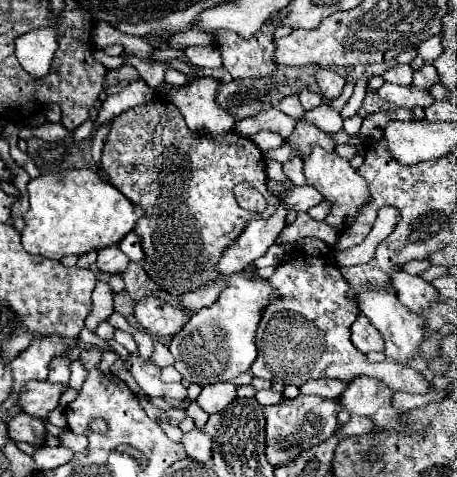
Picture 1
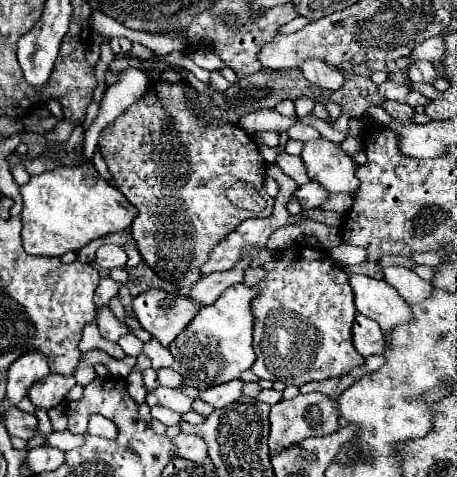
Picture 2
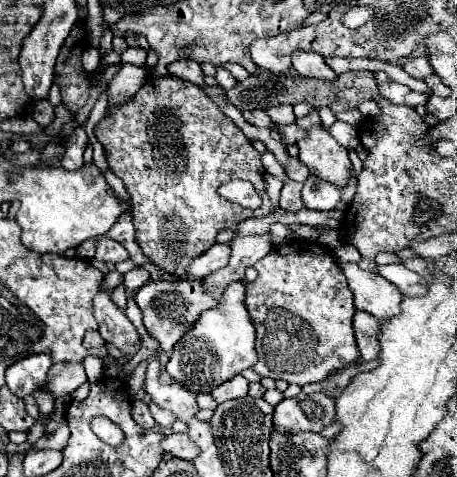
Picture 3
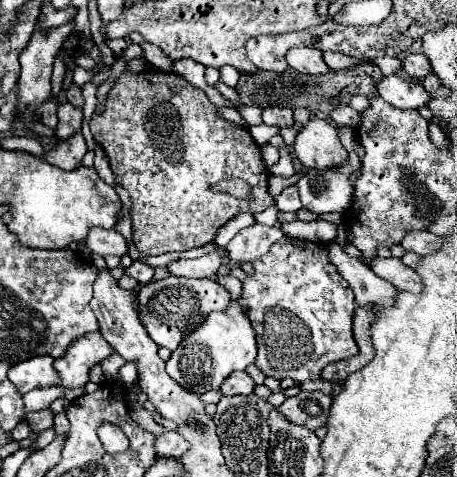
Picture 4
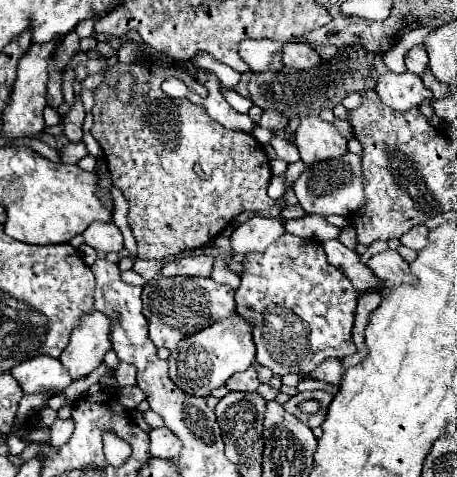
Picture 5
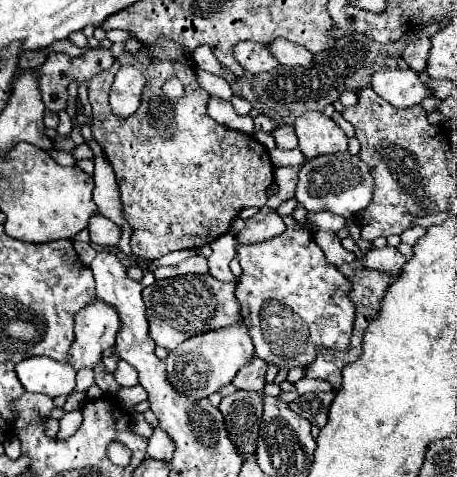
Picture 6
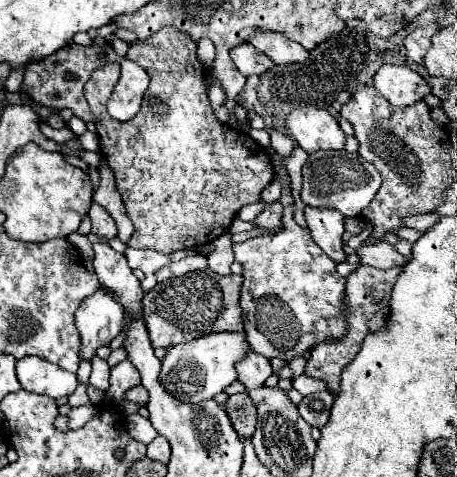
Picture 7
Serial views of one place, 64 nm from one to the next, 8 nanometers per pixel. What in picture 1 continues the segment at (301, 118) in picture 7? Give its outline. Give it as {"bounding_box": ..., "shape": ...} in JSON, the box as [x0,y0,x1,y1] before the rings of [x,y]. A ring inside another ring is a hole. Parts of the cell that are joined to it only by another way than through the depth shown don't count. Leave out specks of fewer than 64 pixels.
{"bounding_box":[304,144,368,230],"shape":[[[314,144],[312,152],[304,156],[304,174],[308,184],[314,186],[320,194],[324,194],[326,200],[332,202],[332,212],[328,214],[326,222],[338,230],[342,230],[346,224],[354,220],[360,204],[368,202],[368,186],[352,168],[352,164],[346,158],[340,158],[336,152],[328,152],[318,144]]]}

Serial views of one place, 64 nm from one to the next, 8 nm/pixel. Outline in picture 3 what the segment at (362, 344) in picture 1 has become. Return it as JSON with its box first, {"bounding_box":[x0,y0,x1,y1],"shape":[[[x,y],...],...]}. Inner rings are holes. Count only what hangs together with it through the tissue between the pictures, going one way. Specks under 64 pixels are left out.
{"bounding_box":[354,310,378,364],"shape":[[[356,310],[354,314],[354,334],[356,342],[360,346],[360,358],[358,364],[366,364],[378,358],[378,320],[362,310]]]}

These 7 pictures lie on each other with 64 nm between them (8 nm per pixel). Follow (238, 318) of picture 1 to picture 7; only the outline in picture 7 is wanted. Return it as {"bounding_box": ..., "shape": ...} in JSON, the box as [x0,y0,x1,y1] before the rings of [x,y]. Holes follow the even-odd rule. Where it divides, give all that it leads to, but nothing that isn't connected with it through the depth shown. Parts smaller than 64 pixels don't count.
{"bounding_box":[160,234,248,402],"shape":[[[222,234],[222,236],[216,238],[212,244],[214,244],[216,250],[214,250],[212,254],[208,254],[208,266],[210,266],[210,270],[214,270],[214,272],[220,274],[220,276],[230,274],[230,264],[234,262],[230,236],[228,236],[228,234]],[[216,332],[212,336],[202,336],[200,340],[176,344],[168,348],[166,358],[162,360],[160,384],[182,402],[204,402],[214,398],[218,392],[224,392],[234,380],[236,370],[234,364],[248,350],[248,342],[244,334],[238,332]]]}

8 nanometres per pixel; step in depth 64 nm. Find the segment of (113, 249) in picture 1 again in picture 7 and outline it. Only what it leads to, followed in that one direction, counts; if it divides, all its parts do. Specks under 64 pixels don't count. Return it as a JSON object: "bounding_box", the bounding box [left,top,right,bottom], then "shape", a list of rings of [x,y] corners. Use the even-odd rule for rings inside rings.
{"bounding_box":[88,202,116,240],"shape":[[[92,202],[88,216],[92,220],[92,234],[96,234],[98,238],[106,238],[106,240],[116,236],[116,222],[100,204]]]}

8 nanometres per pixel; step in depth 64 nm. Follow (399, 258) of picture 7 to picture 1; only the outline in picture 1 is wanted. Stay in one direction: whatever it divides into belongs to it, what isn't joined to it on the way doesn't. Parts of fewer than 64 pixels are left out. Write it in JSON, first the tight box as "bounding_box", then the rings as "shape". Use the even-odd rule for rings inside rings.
{"bounding_box":[390,270,438,314],"shape":[[[398,270],[390,276],[390,282],[396,290],[396,296],[400,296],[400,302],[406,308],[412,308],[412,312],[420,314],[420,308],[424,308],[424,304],[430,304],[432,300],[436,300],[438,292],[436,288],[422,280],[420,276],[412,276],[404,270]]]}

